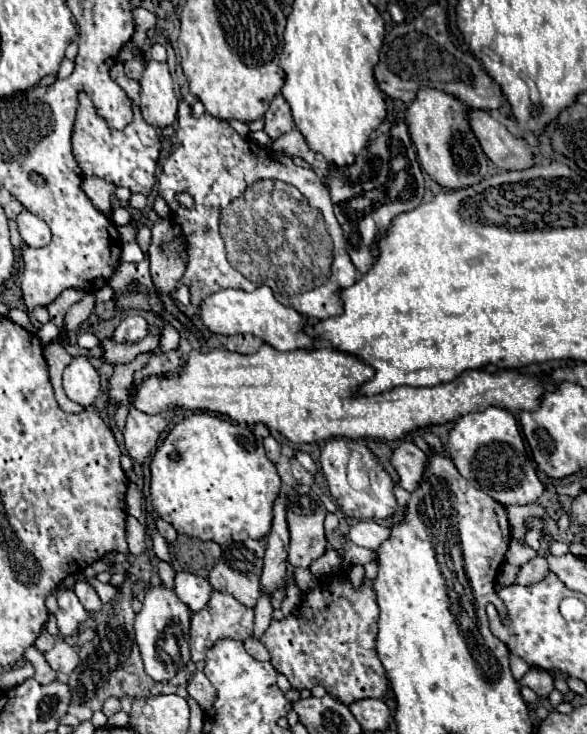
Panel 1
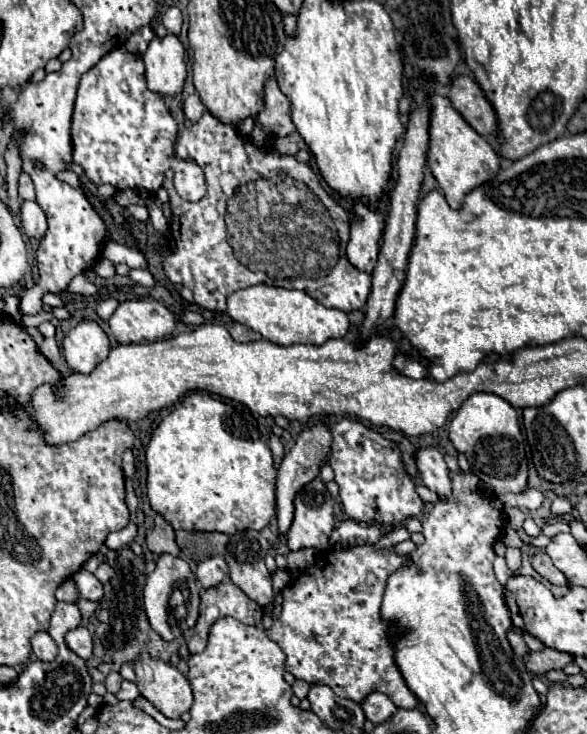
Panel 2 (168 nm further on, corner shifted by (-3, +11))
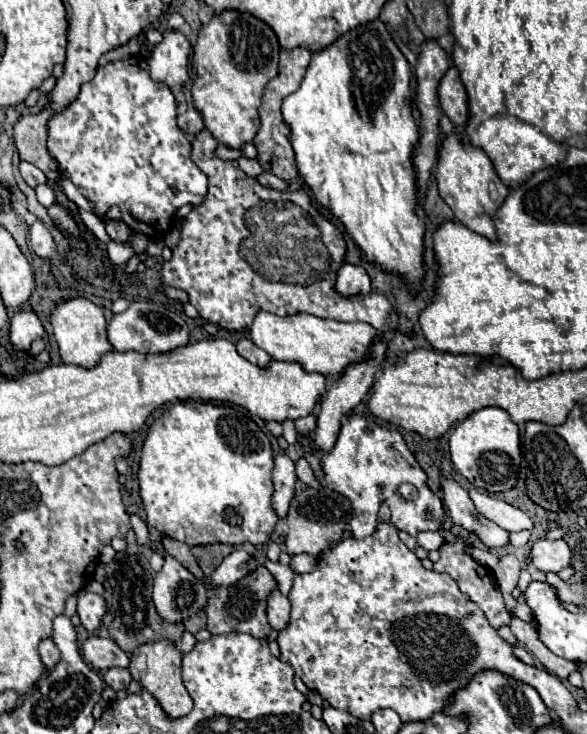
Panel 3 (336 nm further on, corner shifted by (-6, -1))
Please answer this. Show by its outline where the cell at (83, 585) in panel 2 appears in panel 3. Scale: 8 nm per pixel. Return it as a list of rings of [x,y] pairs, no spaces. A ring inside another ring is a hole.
[[[82,590],[78,594],[78,616],[88,632],[94,632],[100,626],[104,614],[106,614],[106,602],[100,594],[94,594],[90,590]]]

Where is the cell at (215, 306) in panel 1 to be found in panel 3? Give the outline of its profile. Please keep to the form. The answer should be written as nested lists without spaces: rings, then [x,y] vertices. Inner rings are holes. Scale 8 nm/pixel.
[[[260,310],[250,326],[252,342],[266,350],[272,360],[284,362],[300,362],[308,372],[332,374],[340,376],[340,372],[352,364],[360,362],[368,356],[370,342],[378,336],[378,332],[364,322],[338,322],[328,318],[316,318],[312,314],[292,314],[292,316],[276,316]]]

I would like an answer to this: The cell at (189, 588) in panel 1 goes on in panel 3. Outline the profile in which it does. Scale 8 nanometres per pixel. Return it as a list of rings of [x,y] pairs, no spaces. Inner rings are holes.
[[[234,550],[230,556],[224,558],[224,562],[214,570],[214,574],[208,578],[214,588],[222,586],[234,586],[238,580],[242,580],[248,574],[248,564],[250,554],[246,550]]]

